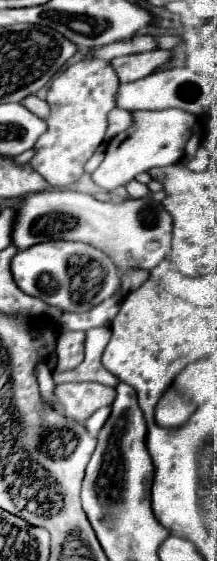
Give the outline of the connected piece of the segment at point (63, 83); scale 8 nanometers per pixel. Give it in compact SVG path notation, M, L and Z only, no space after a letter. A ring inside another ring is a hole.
M86 58L72 66L68 66L58 78L50 82L48 88L48 104L50 104L50 118L46 118L48 130L40 140L36 142L36 156L30 160L30 166L52 186L52 188L66 188L72 182L76 182L84 174L84 164L90 160L94 150L102 144L106 128L108 128L108 112L116 106L116 94L118 94L118 76L108 60L100 58Z

